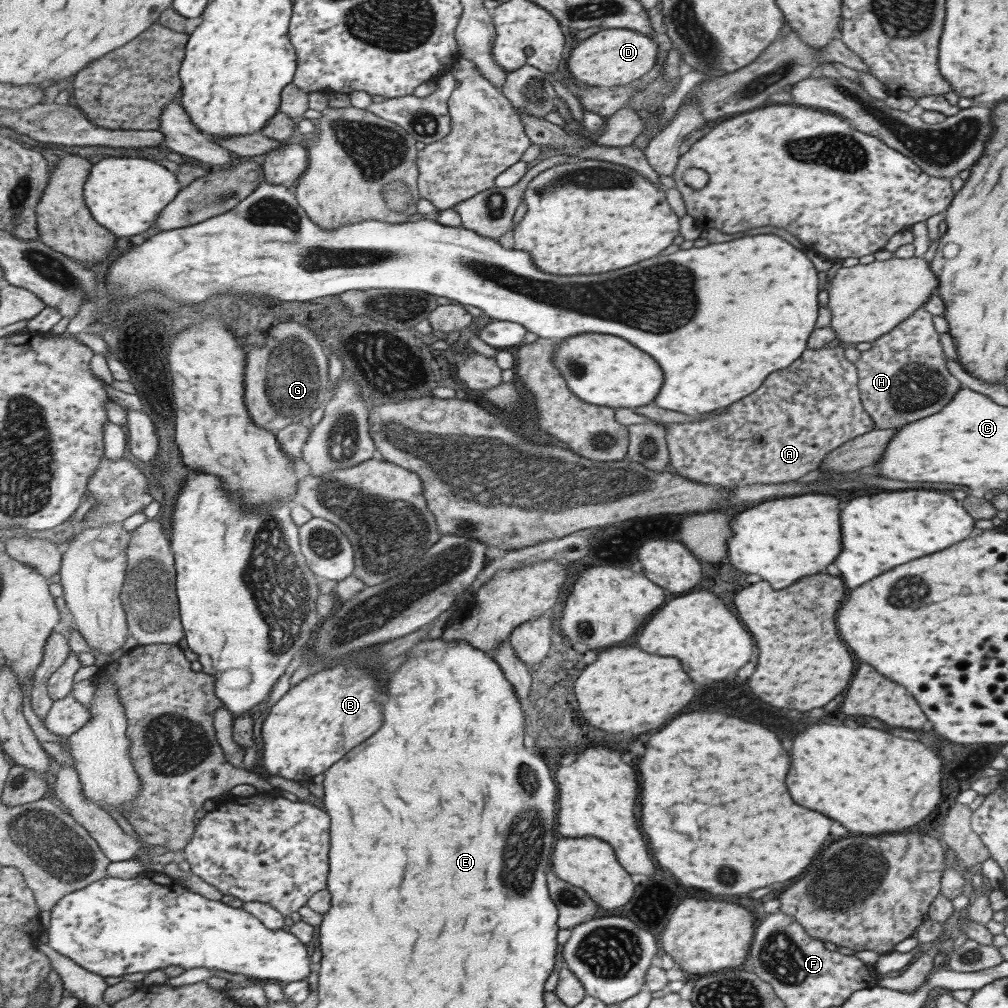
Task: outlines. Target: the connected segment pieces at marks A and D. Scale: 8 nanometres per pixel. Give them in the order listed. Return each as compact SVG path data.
M806 348L798 359L795 359L787 368L773 371L762 380L762 384L757 390L754 390L751 395L745 396L743 399L730 404L723 411L717 415L709 416L708 418L697 419L697 421L690 422L669 422L663 425L664 440L666 442L666 449L668 450L668 458L670 465L674 468L676 474L694 480L701 484L710 486L721 486L722 488L733 489L734 487L742 487L748 484L779 484L779 482L795 481L800 476L803 476L810 470L817 469L822 462L822 458L826 456L829 451L833 451L840 444L846 443L848 440L856 436L865 434L874 429L871 417L863 410L859 400L857 382L857 371L851 361L845 359L843 356L843 348Z
M610 28L591 34L583 41L578 42L567 57L566 68L574 80L591 87L621 86L648 73L654 68L656 45L651 38L640 32Z

